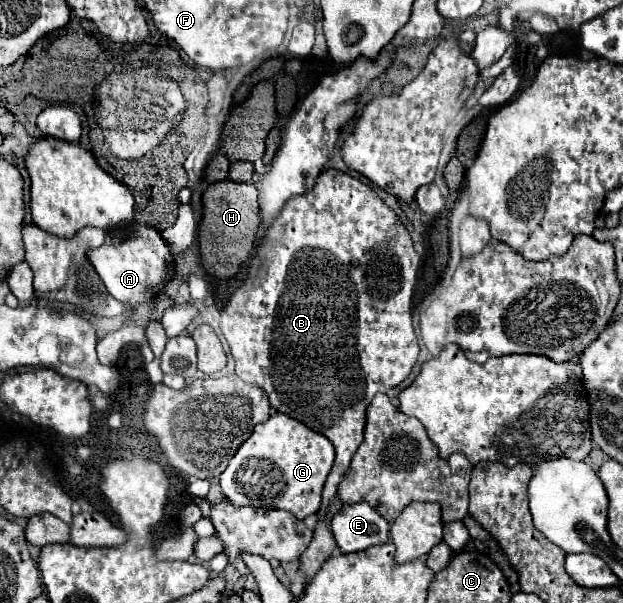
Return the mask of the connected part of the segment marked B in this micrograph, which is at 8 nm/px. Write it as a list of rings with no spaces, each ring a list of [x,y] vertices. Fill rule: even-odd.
[[[325,169],[315,187],[309,193],[291,197],[275,221],[265,229],[265,237],[259,241],[255,255],[251,257],[247,279],[233,293],[221,313],[221,331],[231,347],[237,377],[245,383],[259,385],[267,393],[273,409],[299,419],[335,445],[337,457],[325,481],[323,501],[317,513],[319,523],[313,531],[313,541],[303,557],[299,557],[303,587],[309,585],[335,549],[335,539],[327,529],[325,517],[329,501],[337,495],[339,481],[345,477],[349,463],[363,441],[371,399],[375,393],[389,393],[395,389],[409,377],[411,365],[417,363],[419,343],[411,321],[411,297],[419,263],[421,259],[413,249],[407,227],[397,221],[397,215],[385,205],[385,201],[361,179],[339,169]]]

